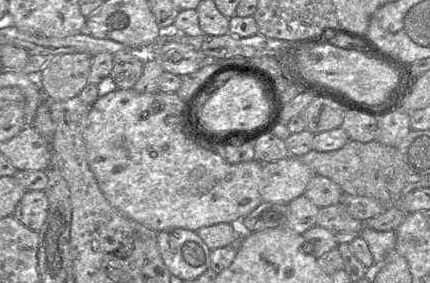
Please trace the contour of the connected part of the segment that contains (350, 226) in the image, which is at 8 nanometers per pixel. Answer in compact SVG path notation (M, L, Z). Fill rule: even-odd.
M340 203L321 207L317 214L316 225L330 231L338 243L349 244L361 235L364 228L364 222L353 218Z

